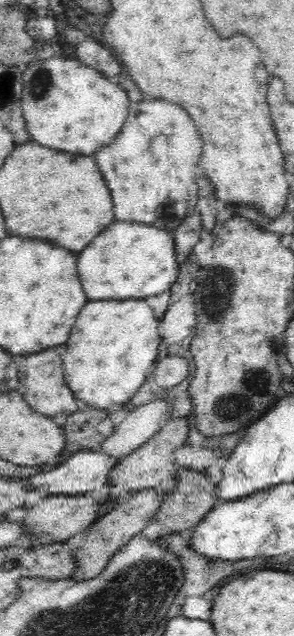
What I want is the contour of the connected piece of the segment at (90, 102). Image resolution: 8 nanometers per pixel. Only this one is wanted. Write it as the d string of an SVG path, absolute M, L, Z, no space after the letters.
M35 58L23 70L23 76L22 112L32 140L42 142L42 146L90 156L102 144L112 142L128 118L128 96L118 82L112 84L98 69L84 65L78 58Z

